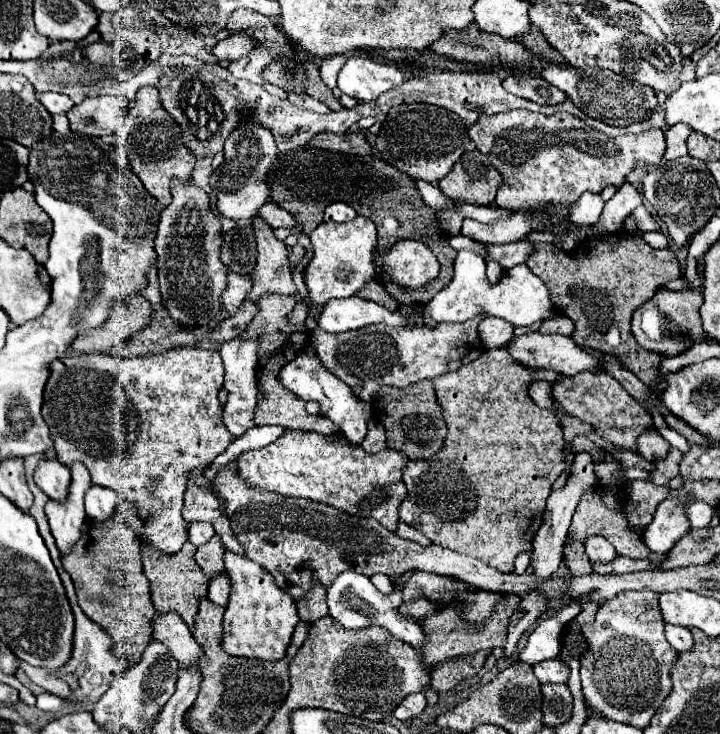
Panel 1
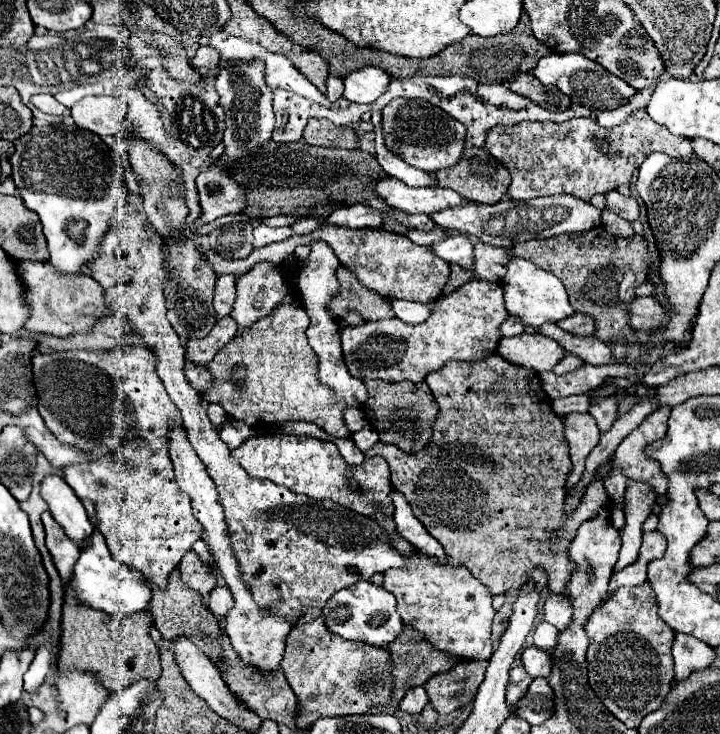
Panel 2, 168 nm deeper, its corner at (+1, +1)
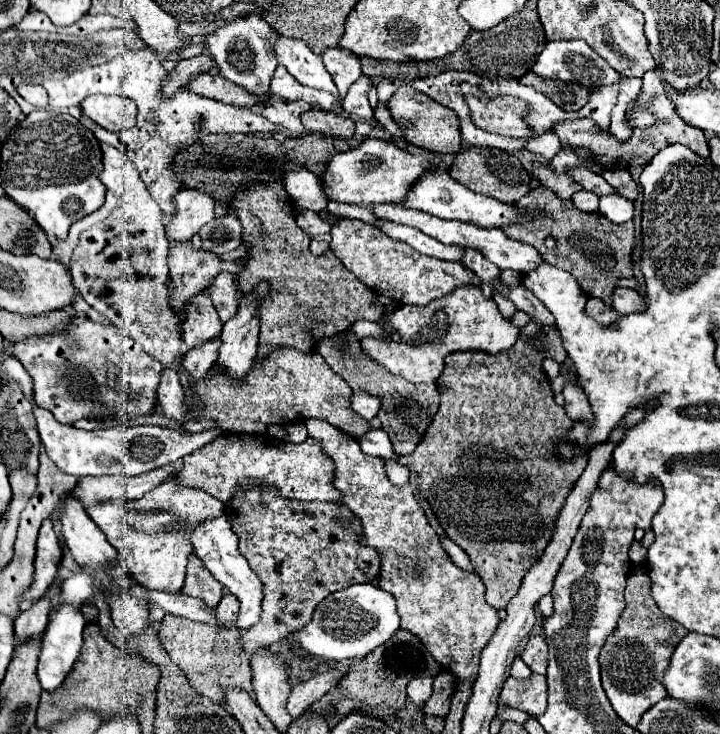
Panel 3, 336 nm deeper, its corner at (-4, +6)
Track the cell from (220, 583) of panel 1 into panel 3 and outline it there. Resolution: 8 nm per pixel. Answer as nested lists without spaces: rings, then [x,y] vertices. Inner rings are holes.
[[[225,593],[223,599],[217,605],[217,619],[221,621],[221,627],[225,627],[225,629],[237,629],[237,625],[235,625],[237,613],[239,613],[237,597],[233,597],[231,593]]]

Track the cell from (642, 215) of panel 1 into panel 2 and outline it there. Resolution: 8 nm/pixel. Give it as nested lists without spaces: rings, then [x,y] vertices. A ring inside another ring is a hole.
[[[612,190],[612,192],[606,194],[606,204],[608,204],[610,210],[614,210],[620,218],[624,218],[628,222],[634,222],[634,220],[640,218],[638,202],[632,196],[626,198],[626,196],[620,196],[616,190]]]

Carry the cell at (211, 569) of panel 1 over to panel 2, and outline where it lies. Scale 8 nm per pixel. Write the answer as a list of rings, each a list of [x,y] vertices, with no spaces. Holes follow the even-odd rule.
[[[194,550],[186,552],[184,558],[180,560],[180,574],[184,578],[184,582],[198,590],[204,598],[210,594],[210,590],[216,586],[216,578],[212,574],[212,570],[208,568],[208,564],[204,564],[198,554]]]

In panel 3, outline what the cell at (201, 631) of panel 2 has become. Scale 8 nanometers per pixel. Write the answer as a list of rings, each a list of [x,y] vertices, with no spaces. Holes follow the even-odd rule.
[[[165,615],[165,619],[159,625],[157,637],[161,645],[165,647],[169,659],[185,673],[195,693],[209,697],[211,701],[223,705],[225,691],[231,687],[237,687],[237,689],[247,691],[255,699],[255,691],[251,685],[249,657],[245,657],[245,653],[241,653],[241,647],[237,645],[239,631],[221,629],[219,625],[197,623],[185,617],[177,617],[177,615]]]

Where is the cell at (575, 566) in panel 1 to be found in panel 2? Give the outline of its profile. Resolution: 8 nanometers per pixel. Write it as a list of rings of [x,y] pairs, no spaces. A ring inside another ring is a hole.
[[[492,354],[486,360],[478,360],[478,362],[448,362],[444,368],[436,370],[430,374],[430,380],[426,380],[426,384],[432,390],[432,396],[436,398],[440,412],[438,418],[434,422],[434,436],[432,442],[428,442],[428,446],[424,450],[420,450],[418,454],[404,454],[400,448],[396,448],[394,444],[384,444],[384,442],[376,442],[368,452],[364,452],[366,456],[384,456],[390,470],[392,470],[392,484],[394,490],[402,492],[404,498],[408,500],[414,516],[424,524],[424,528],[444,546],[446,554],[456,558],[462,566],[466,566],[474,578],[478,578],[484,586],[488,586],[488,590],[496,596],[496,594],[504,594],[510,588],[520,588],[526,582],[528,570],[542,566],[548,572],[548,586],[554,594],[564,594],[564,590],[568,588],[568,582],[572,580],[572,576],[576,574],[576,570],[556,570],[562,556],[566,556],[568,552],[568,542],[572,540],[572,536],[576,534],[578,526],[586,520],[592,518],[592,514],[584,514],[584,512],[564,512],[564,482],[568,476],[568,470],[572,468],[570,464],[570,448],[568,448],[568,440],[564,436],[564,422],[558,414],[554,414],[552,406],[550,406],[550,398],[546,396],[546,392],[540,386],[540,378],[538,372],[534,370],[526,370],[520,366],[514,366],[510,362],[506,362],[504,358],[500,358],[498,354]]]

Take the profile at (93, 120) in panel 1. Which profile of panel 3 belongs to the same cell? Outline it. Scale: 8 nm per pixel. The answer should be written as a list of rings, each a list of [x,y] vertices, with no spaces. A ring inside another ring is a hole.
[[[91,95],[83,99],[81,109],[87,117],[107,131],[125,131],[135,125],[137,107],[127,97],[117,95]]]

